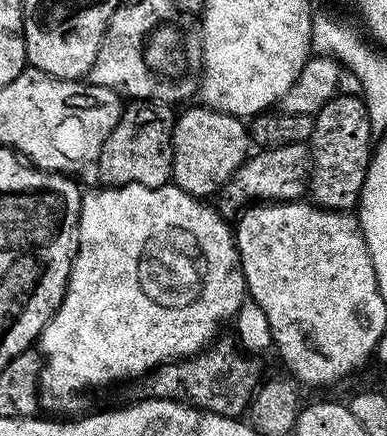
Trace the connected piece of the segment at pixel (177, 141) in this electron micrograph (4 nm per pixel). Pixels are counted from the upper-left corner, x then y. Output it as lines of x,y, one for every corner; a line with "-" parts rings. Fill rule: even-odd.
195,104
195,109
179,112
174,118
174,134
172,135
172,178
173,184
185,193
191,193
199,199
210,199
221,190
223,185
252,153
252,140
247,122
241,117
233,117
215,109
207,109
205,105

